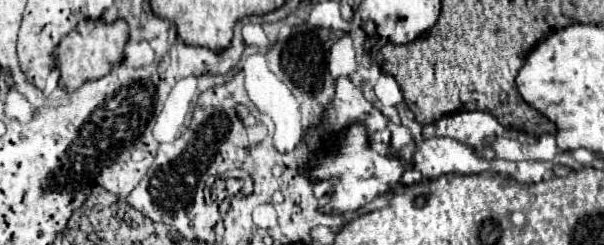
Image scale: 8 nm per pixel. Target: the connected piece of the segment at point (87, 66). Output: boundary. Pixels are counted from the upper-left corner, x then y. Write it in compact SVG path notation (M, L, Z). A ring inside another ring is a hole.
M82 20L64 40L58 44L56 62L60 64L60 80L68 92L82 86L86 80L96 80L106 76L114 64L122 60L124 46L128 42L128 24L124 20L116 20L106 24L102 20Z

